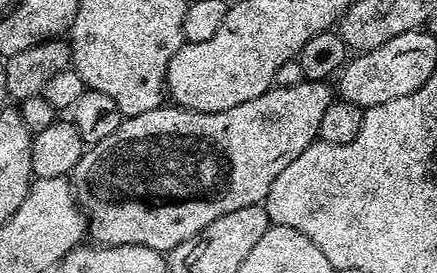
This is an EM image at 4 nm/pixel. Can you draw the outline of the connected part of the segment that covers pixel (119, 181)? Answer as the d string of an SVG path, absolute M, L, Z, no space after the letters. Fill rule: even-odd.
M305 80L301 84L277 88L258 94L258 98L250 98L250 102L242 102L238 106L230 106L230 110L221 112L191 112L188 108L179 106L161 106L154 110L146 110L146 114L134 114L121 119L118 130L114 134L102 138L102 142L91 145L85 151L83 158L74 166L70 173L72 191L76 193L76 203L80 205L86 217L86 232L97 245L100 246L150 246L150 250L158 250L165 254L171 252L174 246L186 242L186 238L194 238L194 234L201 232L214 218L222 218L222 214L230 214L230 210L242 210L242 206L264 204L270 194L270 186L302 150L306 150L314 143L320 134L322 114L326 114L326 106L330 106L334 99L334 92L327 88L323 80Z

